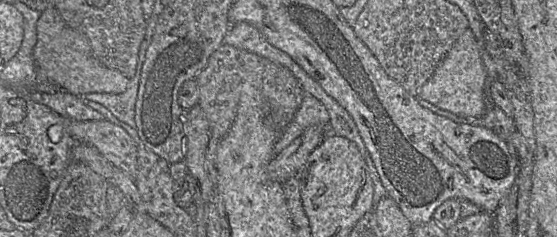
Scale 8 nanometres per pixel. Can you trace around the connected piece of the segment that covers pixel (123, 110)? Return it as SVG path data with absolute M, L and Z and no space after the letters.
M147 22L146 37L141 45L136 74L129 83L127 91L121 94L92 92L87 100L95 101L106 107L117 119L136 128L135 107L138 97L139 82L143 64L150 43L152 42L152 23Z

